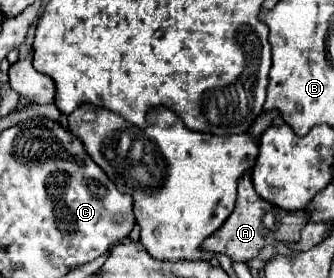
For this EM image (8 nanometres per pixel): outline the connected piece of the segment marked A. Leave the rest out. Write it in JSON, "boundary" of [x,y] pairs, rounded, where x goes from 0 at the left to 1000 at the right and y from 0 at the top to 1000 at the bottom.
{"boundary":[[[734,626],[716,647],[716,705],[710,705],[704,755],[674,791],[674,806],[608,871],[602,899],[680,914],[698,942],[746,942],[799,878],[823,878],[823,871],[895,871],[895,835],[901,835],[901,820],[913,806],[919,806],[913,763],[883,763],[877,770],[877,763],[841,755],[835,741],[823,741],[823,734],[793,727],[787,712],[775,712],[775,698],[757,676],[751,626]]]}

